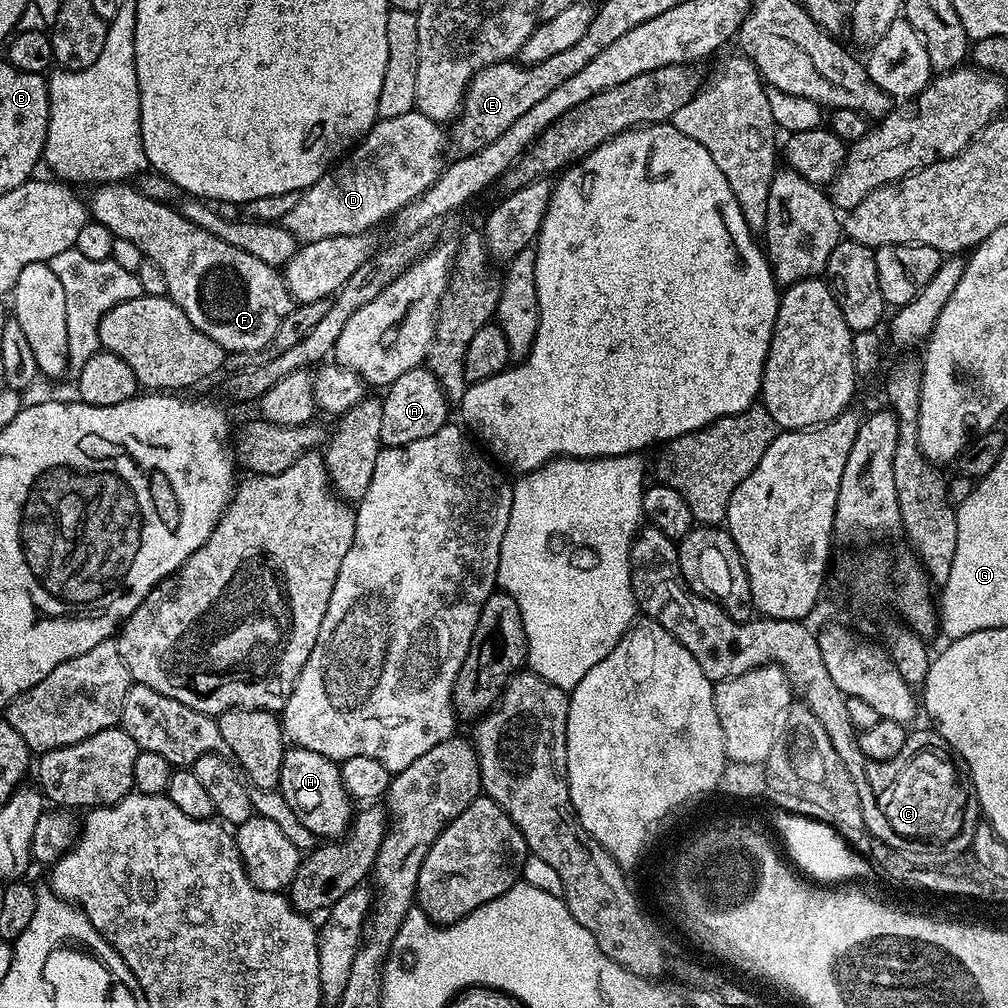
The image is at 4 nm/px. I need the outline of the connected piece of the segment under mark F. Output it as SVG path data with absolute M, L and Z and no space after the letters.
M100 182L93 188L96 189L92 197L86 200L91 219L106 226L106 230L110 230L116 239L134 242L134 246L142 250L145 260L154 262L158 270L162 270L168 287L168 299L179 306L182 314L186 314L186 318L190 318L190 322L194 322L206 338L214 338L225 353L264 352L267 349L276 331L285 327L294 307L283 275L277 269L266 266L266 262L254 258L254 254L246 254L246 250L238 250L238 246L230 246L230 242L222 242L222 238L214 238L214 234L194 226L194 222L181 216L171 203L142 194L139 187L131 183Z

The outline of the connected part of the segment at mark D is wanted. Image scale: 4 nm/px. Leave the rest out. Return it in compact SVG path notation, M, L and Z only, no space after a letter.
M415 110L407 112L406 114L398 114L398 118L386 118L385 120L377 119L376 125L368 131L363 140L359 141L347 155L335 161L332 167L322 174L322 178L318 178L318 182L314 182L309 188L304 189L304 191L300 193L298 206L294 206L294 210L290 210L290 214L286 214L286 218L282 221L284 228L290 230L290 234L294 234L297 241L318 242L322 238L338 238L346 234L368 232L372 230L375 224L380 223L384 219L387 221L390 217L393 217L400 208L406 206L411 200L417 199L424 191L431 187L443 171L446 165L446 158L444 158L444 140L446 144L446 132L445 129L443 132L440 128L443 127L441 127L437 121L426 118L426 114L422 114Z

